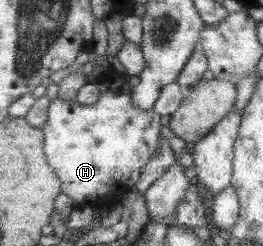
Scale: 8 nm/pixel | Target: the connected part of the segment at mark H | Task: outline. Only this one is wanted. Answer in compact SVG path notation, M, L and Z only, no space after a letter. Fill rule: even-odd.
M124 38L124 43L120 51L117 53L117 58L123 64L124 76L120 77L114 72L106 71L104 76L101 77L100 81L98 82L98 85L100 85L101 88L101 97L96 104L93 104L92 106L85 106L85 104L80 104L77 100L66 101L60 99L57 96L52 100L48 122L46 122L46 124L42 128L42 130L44 130L45 132L45 152L46 152L46 156L50 160L50 166L54 170L56 170L56 172L59 174L59 177L62 179L63 182L62 193L66 194L72 200L74 200L74 203L77 207L85 206L85 205L94 205L95 207L100 208L100 210L102 210L103 208L106 208L106 206L109 203L120 202L122 194L124 194L124 192L128 192L127 190L130 188L130 186L134 186L134 185L136 186L137 182L140 180L142 169L144 169L145 166L149 164L149 162L152 160L152 157L155 155L155 152L160 148L161 145L160 128L162 128L162 125L160 125L160 115L156 113L154 110L146 112L145 110L138 108L133 103L132 86L130 86L130 83L128 83L127 80L127 77L131 77L131 76L140 77L140 74L142 74L142 71L146 66L146 59L144 53L142 52L141 47L138 46L137 44L133 44L133 42L129 42L129 40ZM114 80L118 84L120 84L120 90L117 92L112 92L112 88L110 88L110 82Z

